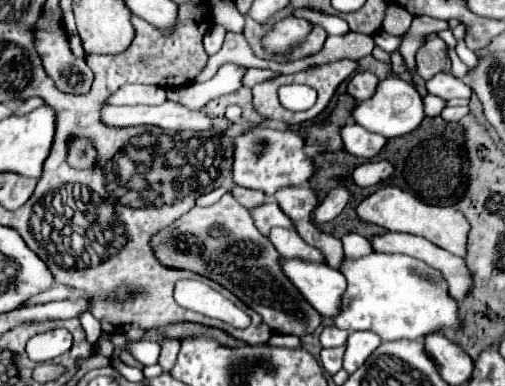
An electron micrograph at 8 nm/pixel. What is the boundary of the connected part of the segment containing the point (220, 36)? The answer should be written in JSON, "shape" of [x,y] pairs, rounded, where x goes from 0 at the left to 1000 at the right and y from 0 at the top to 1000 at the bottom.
{"shape":[[[420,62],[418,70],[412,75],[402,98],[402,114],[408,135],[416,145],[436,130],[448,83],[450,78],[444,75],[444,70],[428,62]]]}

